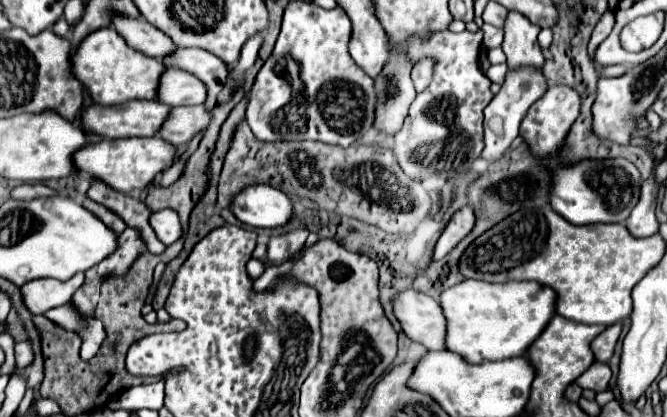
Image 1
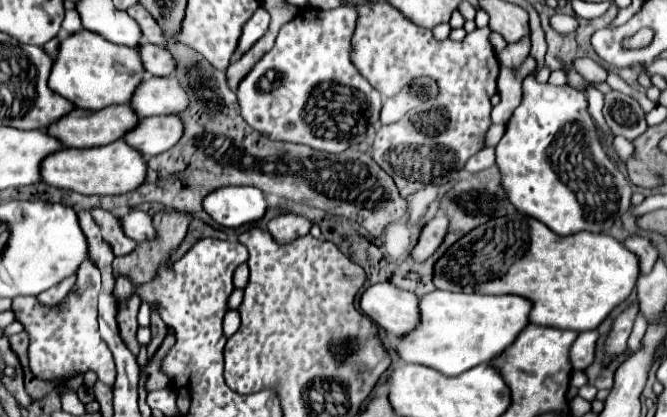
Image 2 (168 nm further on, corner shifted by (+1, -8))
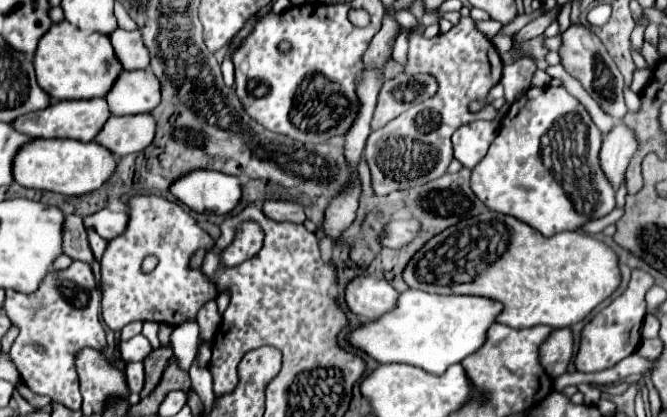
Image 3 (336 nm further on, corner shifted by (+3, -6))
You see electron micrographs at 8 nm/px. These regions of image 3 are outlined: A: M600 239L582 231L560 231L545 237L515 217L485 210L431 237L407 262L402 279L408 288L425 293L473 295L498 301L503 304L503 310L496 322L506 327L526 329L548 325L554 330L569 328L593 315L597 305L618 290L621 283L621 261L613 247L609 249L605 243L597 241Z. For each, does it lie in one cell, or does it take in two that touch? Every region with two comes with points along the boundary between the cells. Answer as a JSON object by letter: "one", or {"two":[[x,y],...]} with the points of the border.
{"A":"one"}

